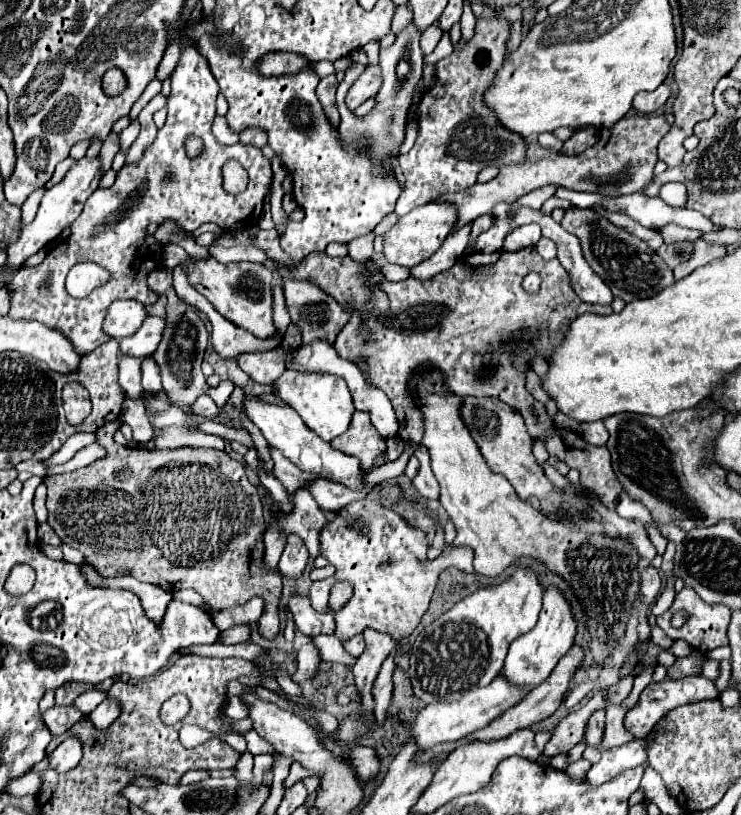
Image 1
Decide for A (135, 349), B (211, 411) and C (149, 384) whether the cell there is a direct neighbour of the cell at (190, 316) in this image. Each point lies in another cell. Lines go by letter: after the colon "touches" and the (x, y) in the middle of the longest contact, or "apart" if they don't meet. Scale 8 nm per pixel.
A: touches (160, 339)
B: touches (194, 403)
C: touches (159, 372)

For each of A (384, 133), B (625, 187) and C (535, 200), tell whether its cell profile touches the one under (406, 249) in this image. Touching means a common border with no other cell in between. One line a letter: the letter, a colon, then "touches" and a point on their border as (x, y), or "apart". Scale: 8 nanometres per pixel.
A: apart
B: touches (453, 207)
C: apart

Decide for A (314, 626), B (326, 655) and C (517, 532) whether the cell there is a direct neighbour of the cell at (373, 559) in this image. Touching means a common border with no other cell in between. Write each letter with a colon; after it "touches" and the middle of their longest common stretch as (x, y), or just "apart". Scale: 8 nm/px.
A: touches (313, 608)
B: touches (338, 639)
C: touches (470, 548)

